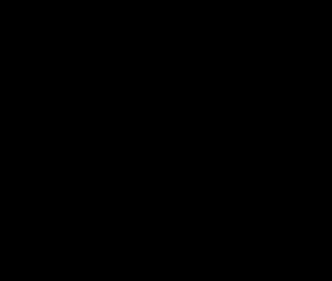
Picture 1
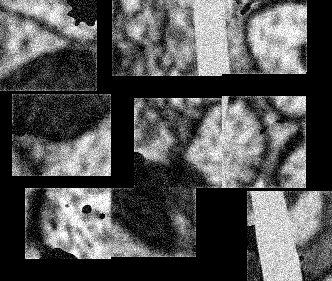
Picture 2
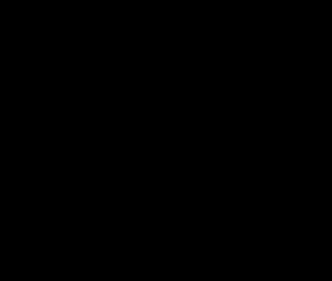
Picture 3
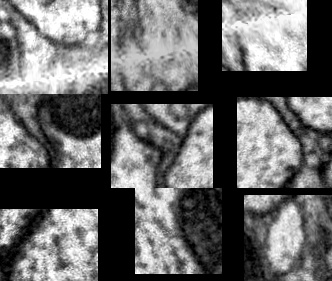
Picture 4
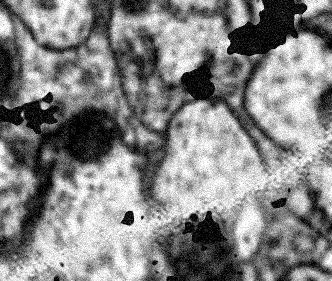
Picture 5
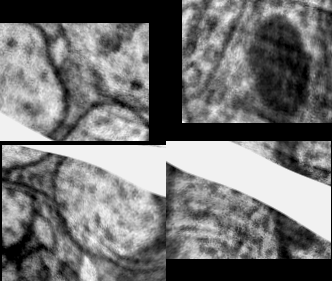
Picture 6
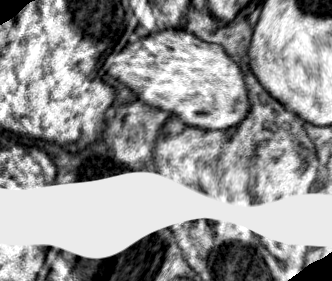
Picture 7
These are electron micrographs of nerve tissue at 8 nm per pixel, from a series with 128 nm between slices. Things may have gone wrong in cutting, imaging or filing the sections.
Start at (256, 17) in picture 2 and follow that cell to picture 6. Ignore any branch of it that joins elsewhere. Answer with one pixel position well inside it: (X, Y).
(2, 97)

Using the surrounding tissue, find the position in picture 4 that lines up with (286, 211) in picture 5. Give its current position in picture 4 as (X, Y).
(314, 224)

